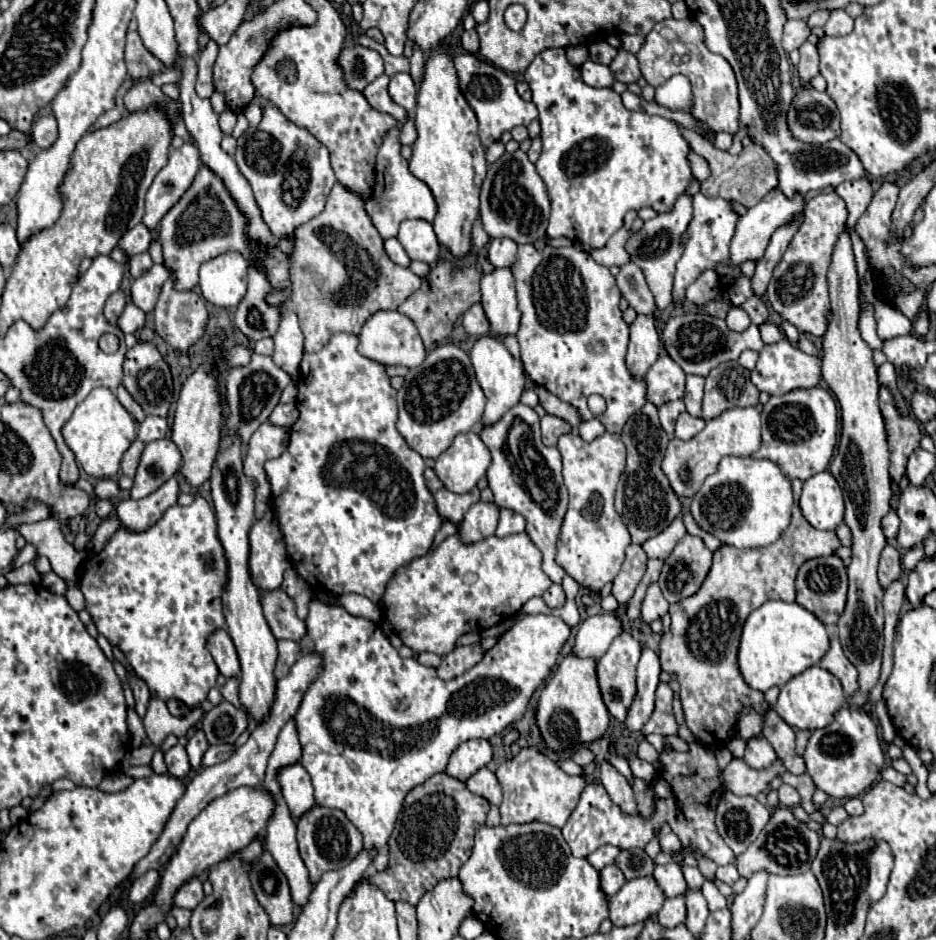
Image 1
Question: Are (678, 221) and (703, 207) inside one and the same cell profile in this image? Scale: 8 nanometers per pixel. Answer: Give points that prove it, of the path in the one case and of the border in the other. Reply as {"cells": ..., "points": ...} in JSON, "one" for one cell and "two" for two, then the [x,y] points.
{"cells":"two","points":[[673,300],[673,282],[676,265],[684,252],[685,236],[694,214],[693,196]]}

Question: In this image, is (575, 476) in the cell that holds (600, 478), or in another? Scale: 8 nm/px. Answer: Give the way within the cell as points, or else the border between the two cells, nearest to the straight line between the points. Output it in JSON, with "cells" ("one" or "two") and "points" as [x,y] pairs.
{"cells":"one","points":[[590,480],[576,475]]}

